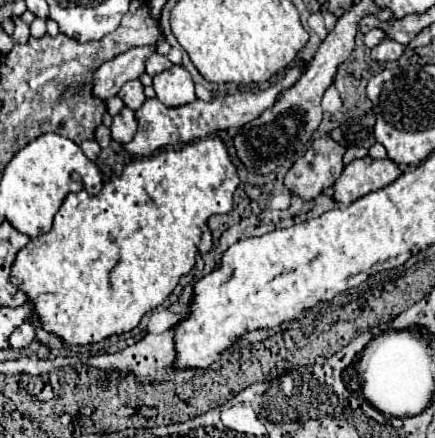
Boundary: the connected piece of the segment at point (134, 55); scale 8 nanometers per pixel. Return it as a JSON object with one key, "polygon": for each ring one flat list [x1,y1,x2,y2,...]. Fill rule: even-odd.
{"polygon":[[155,45,133,47,115,59,103,63,95,71,93,93,99,99,111,99,119,93,119,89,133,79,139,79,145,73,145,61,155,53]]}

